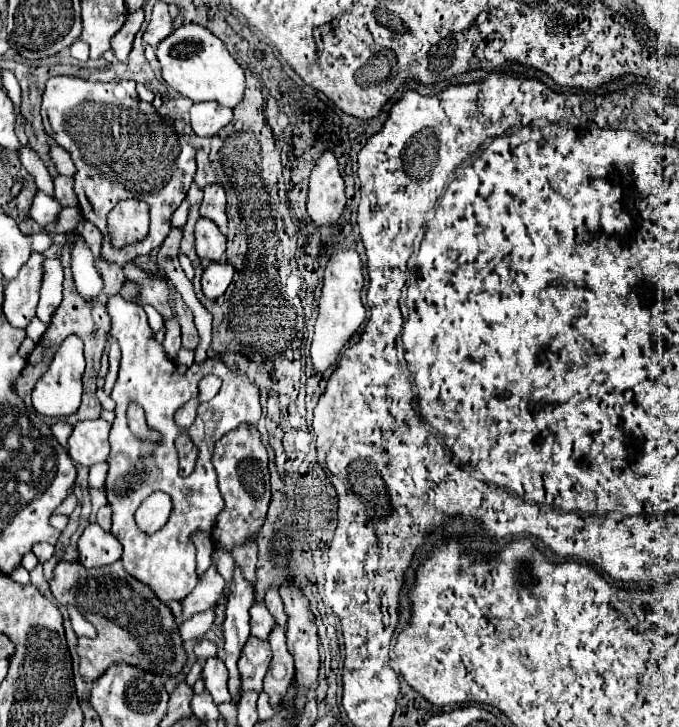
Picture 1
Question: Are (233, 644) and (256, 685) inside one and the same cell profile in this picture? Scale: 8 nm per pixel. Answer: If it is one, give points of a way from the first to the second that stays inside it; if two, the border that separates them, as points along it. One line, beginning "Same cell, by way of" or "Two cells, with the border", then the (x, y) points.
Two cells, with the border (241, 692), (242, 682), (240, 670), (238, 669), (238, 661), (240, 660), (246, 641), (248, 641), (248, 639), (251, 636)

